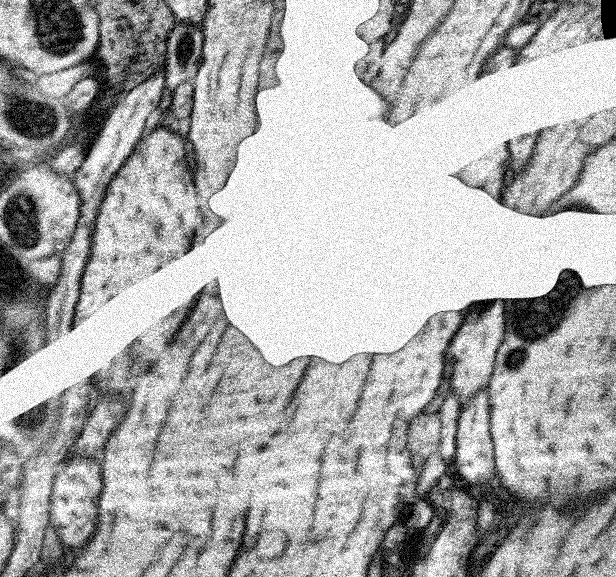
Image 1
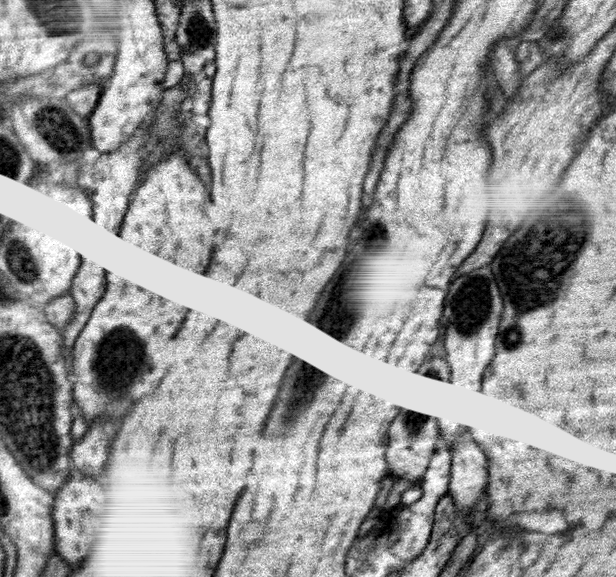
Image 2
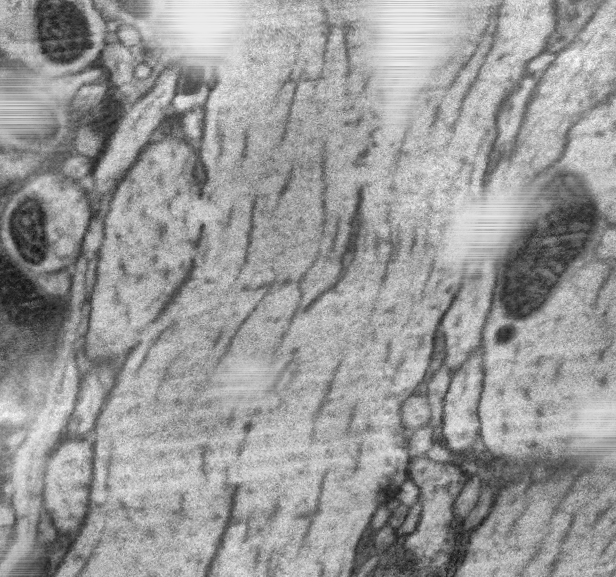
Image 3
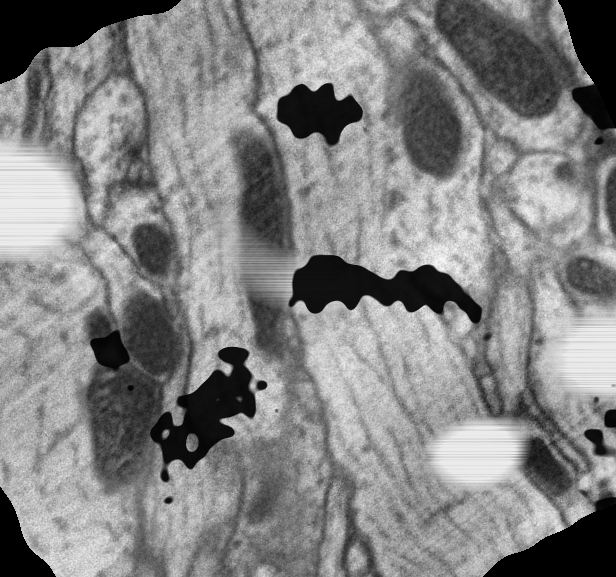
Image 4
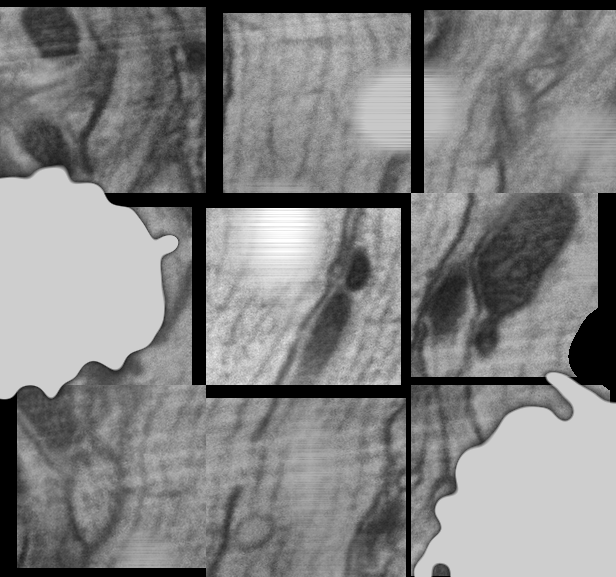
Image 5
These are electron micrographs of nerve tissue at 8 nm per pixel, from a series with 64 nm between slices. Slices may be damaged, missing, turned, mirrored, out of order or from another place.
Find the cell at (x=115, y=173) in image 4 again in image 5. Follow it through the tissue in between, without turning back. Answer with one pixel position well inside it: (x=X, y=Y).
(x=401, y=528)

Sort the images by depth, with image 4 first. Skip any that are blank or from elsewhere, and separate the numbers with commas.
4, 2, 5, 1, 3

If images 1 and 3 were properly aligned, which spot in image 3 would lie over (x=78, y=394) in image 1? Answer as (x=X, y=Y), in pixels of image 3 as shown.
(x=69, y=376)

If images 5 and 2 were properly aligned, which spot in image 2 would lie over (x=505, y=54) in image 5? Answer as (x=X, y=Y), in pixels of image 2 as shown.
(x=499, y=27)

